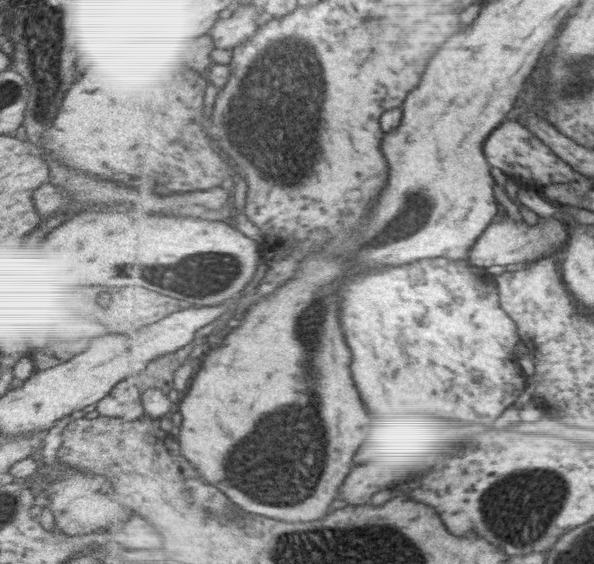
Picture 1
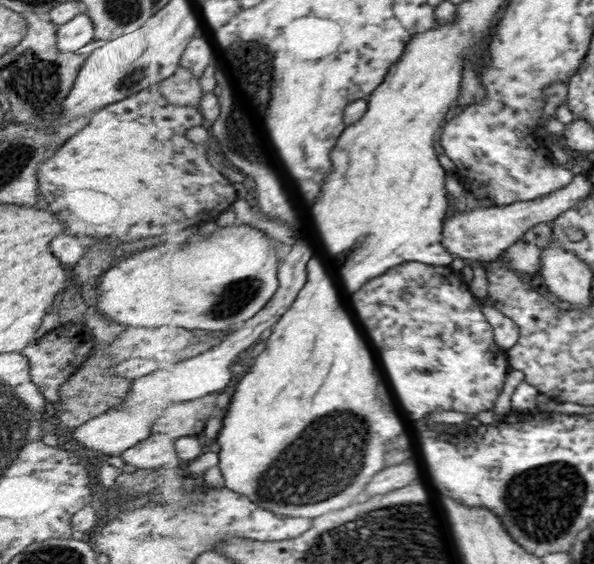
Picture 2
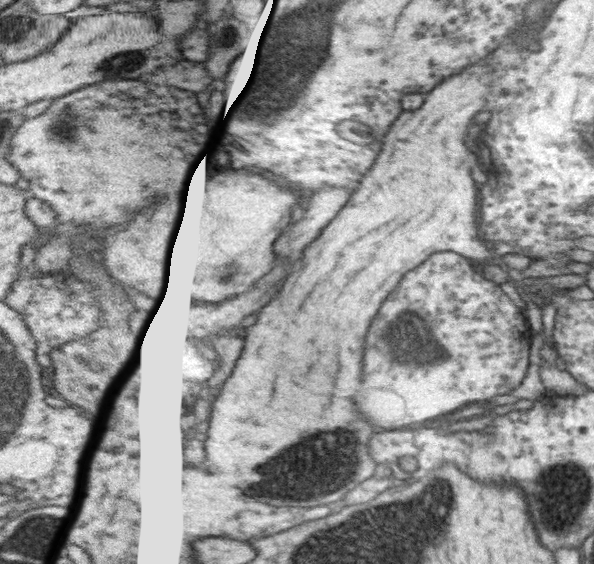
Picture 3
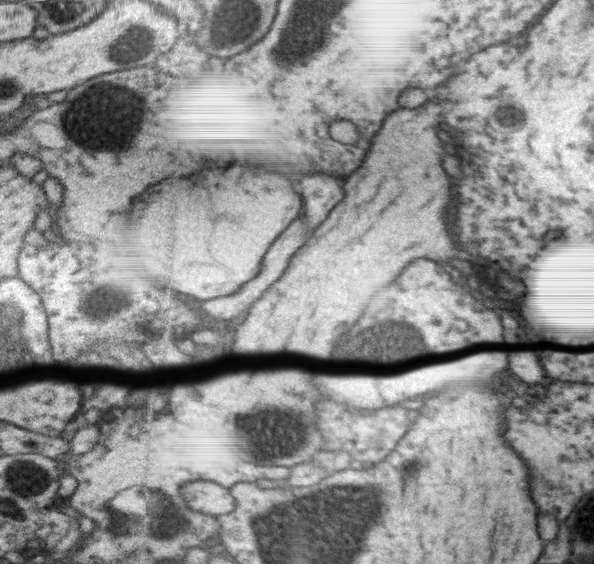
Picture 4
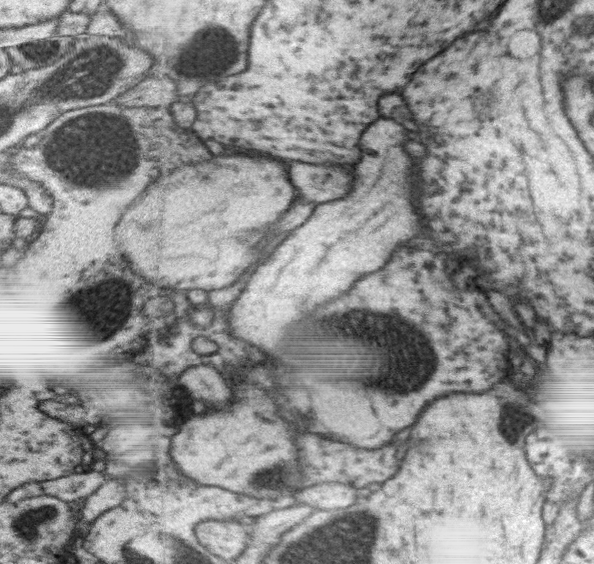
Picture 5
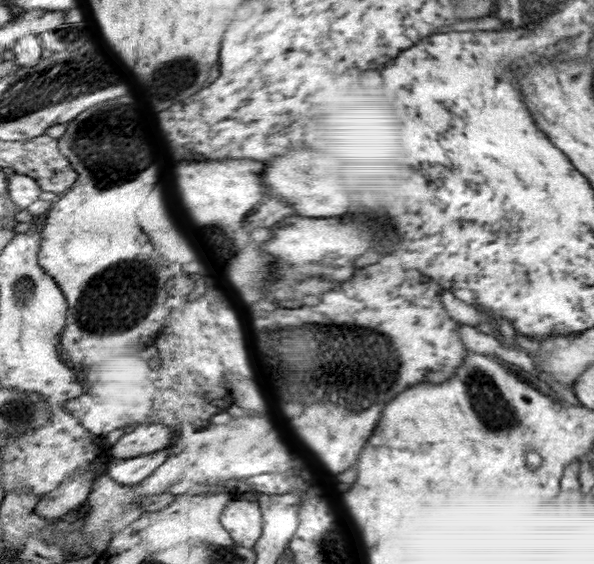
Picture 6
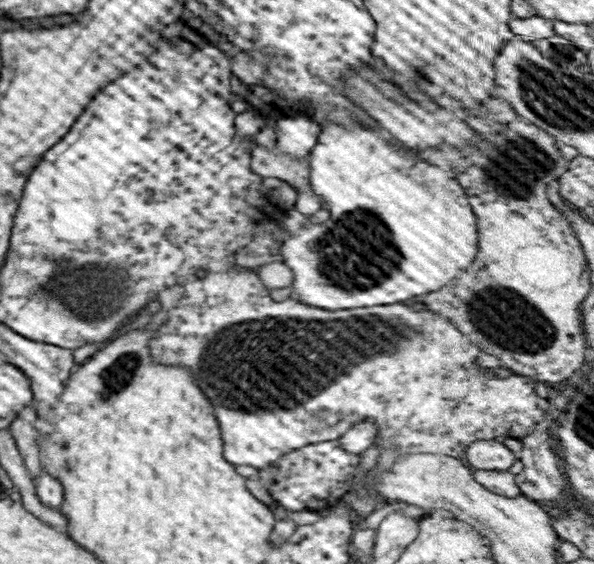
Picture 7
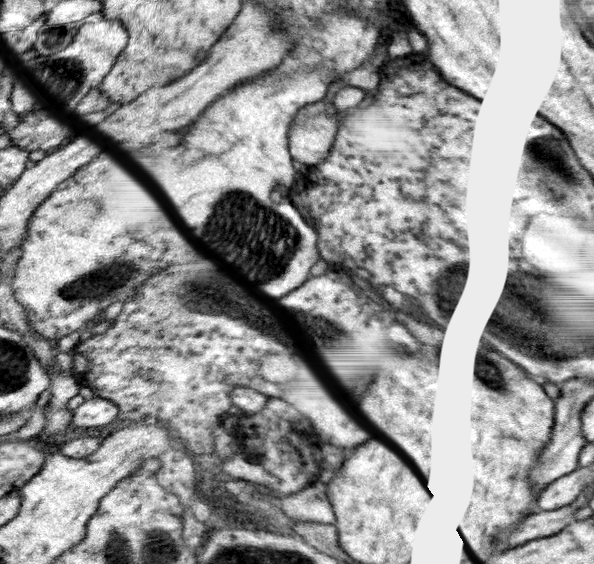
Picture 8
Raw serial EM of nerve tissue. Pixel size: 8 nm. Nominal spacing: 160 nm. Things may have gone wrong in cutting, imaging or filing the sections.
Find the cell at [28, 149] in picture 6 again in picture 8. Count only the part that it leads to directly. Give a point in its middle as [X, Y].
[48, 128]

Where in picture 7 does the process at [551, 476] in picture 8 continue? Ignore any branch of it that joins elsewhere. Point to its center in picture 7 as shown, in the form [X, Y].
[45, 368]

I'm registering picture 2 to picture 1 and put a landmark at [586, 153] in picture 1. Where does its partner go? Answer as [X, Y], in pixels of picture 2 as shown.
[552, 135]

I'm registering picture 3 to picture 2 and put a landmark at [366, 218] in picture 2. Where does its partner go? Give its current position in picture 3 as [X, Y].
[425, 202]

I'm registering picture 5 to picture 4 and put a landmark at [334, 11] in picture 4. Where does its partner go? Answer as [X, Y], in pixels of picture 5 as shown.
[313, 37]

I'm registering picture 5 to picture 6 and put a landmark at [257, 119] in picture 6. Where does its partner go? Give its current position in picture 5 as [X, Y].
[285, 112]

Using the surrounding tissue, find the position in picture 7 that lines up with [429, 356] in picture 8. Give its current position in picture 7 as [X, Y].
[161, 345]

